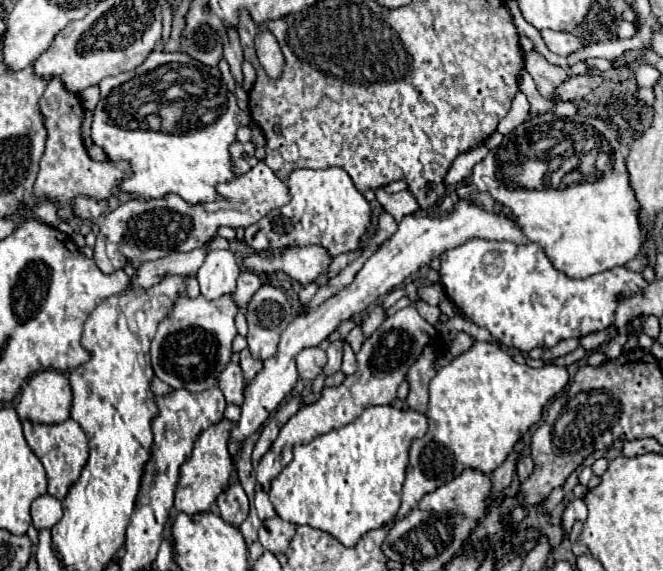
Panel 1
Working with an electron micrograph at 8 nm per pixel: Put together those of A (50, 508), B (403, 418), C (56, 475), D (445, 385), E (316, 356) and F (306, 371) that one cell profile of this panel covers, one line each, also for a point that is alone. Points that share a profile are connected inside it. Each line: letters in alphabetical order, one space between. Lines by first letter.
A
B
C
D
E F

